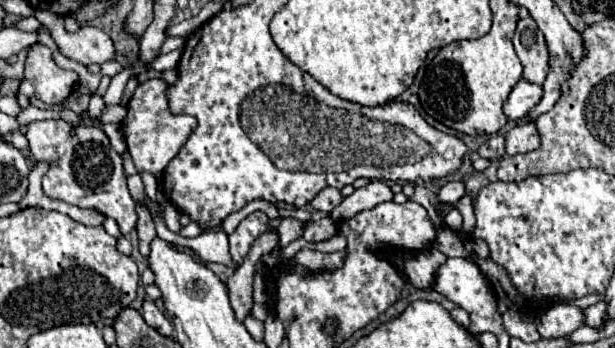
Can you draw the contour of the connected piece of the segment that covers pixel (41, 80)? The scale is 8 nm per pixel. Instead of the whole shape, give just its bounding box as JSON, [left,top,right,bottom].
[24,44,78,104]

